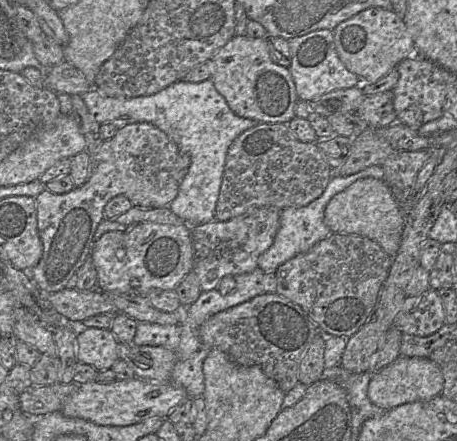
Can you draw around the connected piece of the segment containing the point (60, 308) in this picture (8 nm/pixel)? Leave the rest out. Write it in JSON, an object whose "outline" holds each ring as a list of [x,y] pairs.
{"outline":[[[73,286],[48,294],[52,307],[71,322],[82,322],[98,315],[119,314],[116,306],[106,297],[103,291],[94,289],[80,291]]]}

